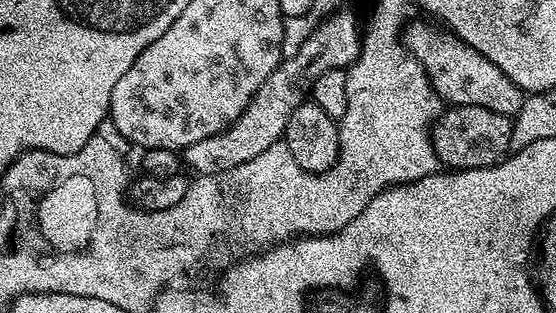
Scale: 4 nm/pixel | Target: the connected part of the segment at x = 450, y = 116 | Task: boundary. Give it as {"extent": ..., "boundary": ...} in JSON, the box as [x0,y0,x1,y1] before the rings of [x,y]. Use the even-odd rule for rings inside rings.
{"extent":[431,105,515,171],"boundary":[[[451,105],[432,122],[431,144],[444,168],[457,171],[492,167],[506,159],[513,147],[515,125],[510,115],[493,113],[484,107]]]}

